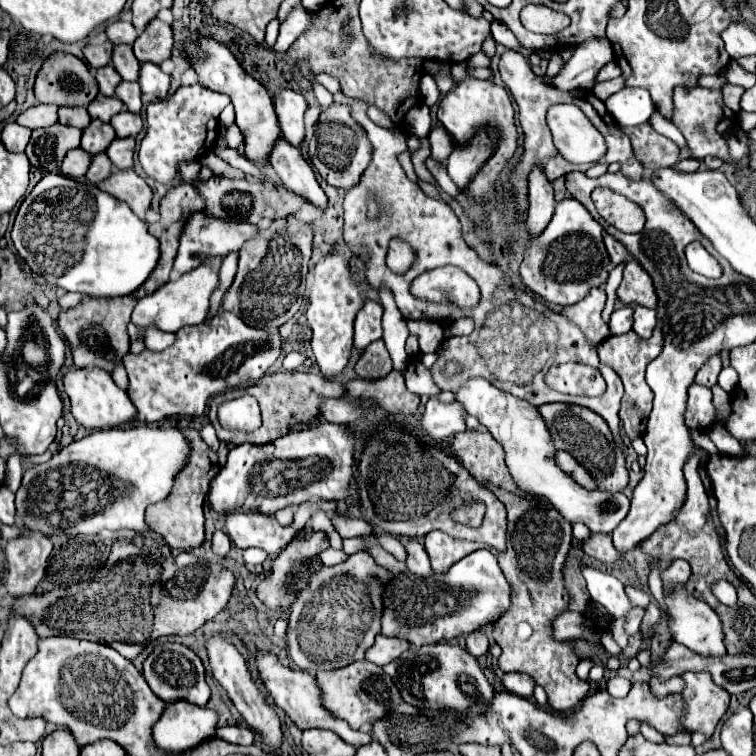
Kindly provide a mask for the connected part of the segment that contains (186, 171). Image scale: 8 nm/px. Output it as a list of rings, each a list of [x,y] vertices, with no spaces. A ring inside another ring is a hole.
[[[192,160],[192,162],[186,162],[186,164],[180,164],[180,166],[178,166],[180,180],[182,180],[182,182],[194,182],[194,180],[198,180],[200,166],[202,166],[202,164],[200,164],[198,160]]]

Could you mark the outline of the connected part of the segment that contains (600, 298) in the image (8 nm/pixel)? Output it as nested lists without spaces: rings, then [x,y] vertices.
[[[594,288],[578,304],[566,306],[562,310],[562,314],[568,316],[572,322],[576,322],[580,326],[580,330],[586,334],[586,338],[596,346],[610,336],[610,330],[602,320],[604,304],[606,304],[606,292]]]

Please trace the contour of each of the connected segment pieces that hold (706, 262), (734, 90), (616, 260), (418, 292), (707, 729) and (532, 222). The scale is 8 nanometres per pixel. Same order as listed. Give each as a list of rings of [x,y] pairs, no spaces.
[[[700,242],[686,246],[686,258],[688,266],[706,278],[718,278],[722,274],[718,260],[712,254],[708,254],[708,250]]]
[[[724,84],[724,88],[722,88],[722,96],[724,96],[724,104],[734,112],[734,114],[738,114],[740,112],[740,96],[742,96],[742,88],[738,88],[738,86],[732,86],[732,84]]]
[[[606,234],[604,236],[604,244],[606,244],[606,250],[610,254],[610,260],[612,260],[612,266],[618,266],[618,264],[624,264],[628,260],[628,252],[626,252],[626,246],[618,240],[614,240],[614,236]]]
[[[454,266],[434,268],[420,274],[412,282],[410,290],[414,292],[414,296],[418,296],[418,300],[452,304],[456,308],[474,308],[480,300],[478,284]]]
[[[684,672],[680,676],[686,682],[680,692],[684,700],[682,726],[690,734],[702,732],[710,738],[718,720],[728,710],[730,694],[724,688],[718,688],[708,672]]]
[[[534,164],[534,168],[528,174],[528,232],[532,236],[538,236],[550,222],[554,214],[554,190],[550,180],[544,174],[542,164]]]

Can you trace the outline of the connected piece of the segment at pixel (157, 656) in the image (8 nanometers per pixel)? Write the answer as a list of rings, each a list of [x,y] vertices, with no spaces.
[[[178,642],[156,644],[154,650],[150,652],[150,656],[142,664],[142,674],[144,674],[150,690],[166,704],[186,700],[196,706],[206,706],[206,702],[210,698],[210,688],[204,680],[204,666],[200,662],[200,658],[184,644],[178,644]]]

